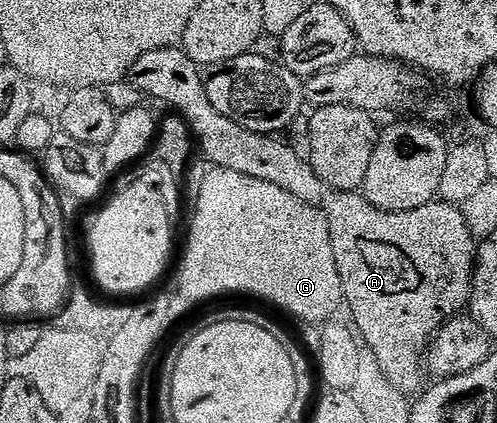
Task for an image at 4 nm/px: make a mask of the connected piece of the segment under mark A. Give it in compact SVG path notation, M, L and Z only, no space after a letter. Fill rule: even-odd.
M173 46L142 54L142 58L134 62L126 80L144 93L149 101L157 100L158 103L165 104L170 108L168 110L188 124L199 151L200 148L204 151L204 156L212 168L234 170L250 178L258 178L261 182L282 186L282 190L294 194L299 200L312 204L324 213L330 226L334 262L338 266L338 274L344 287L344 304L352 311L351 323L359 339L373 352L375 358L378 358L386 378L398 391L405 394L416 391L419 393L425 387L426 357L432 341L436 339L436 333L449 320L461 315L472 299L472 278L476 275L478 240L472 235L463 211L454 204L433 202L418 206L418 210L387 212L378 210L378 206L370 203L359 191L343 192L330 186L313 170L311 163L305 157L303 160L284 138L246 130L246 126L238 126L238 122L218 114L218 110L214 110L208 100L201 65L193 62L183 47Z

